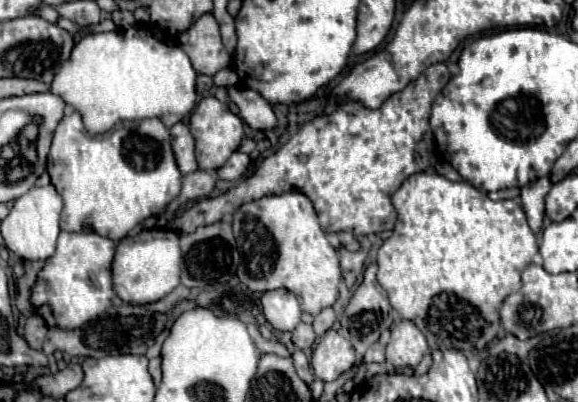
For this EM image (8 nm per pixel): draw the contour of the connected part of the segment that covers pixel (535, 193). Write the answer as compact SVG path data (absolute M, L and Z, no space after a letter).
M540 178L536 182L530 182L528 186L522 188L522 194L520 194L520 204L526 212L526 218L528 218L528 224L530 228L540 234L542 232L542 220L544 220L544 198L550 190L550 178Z

